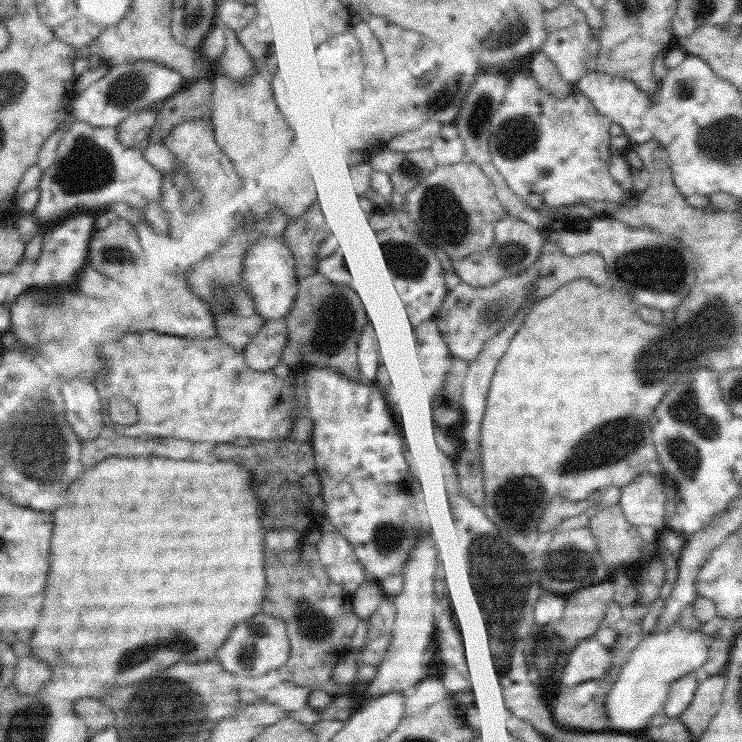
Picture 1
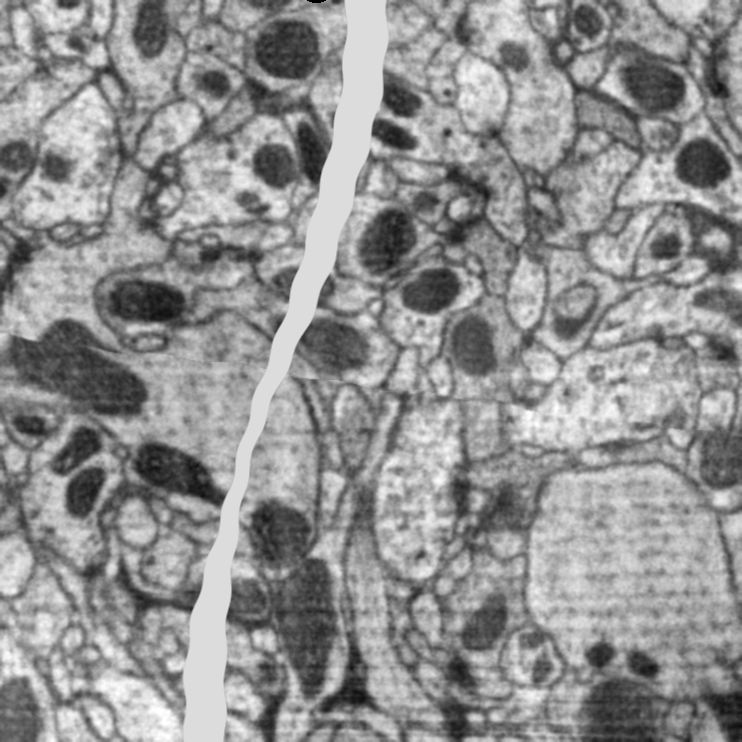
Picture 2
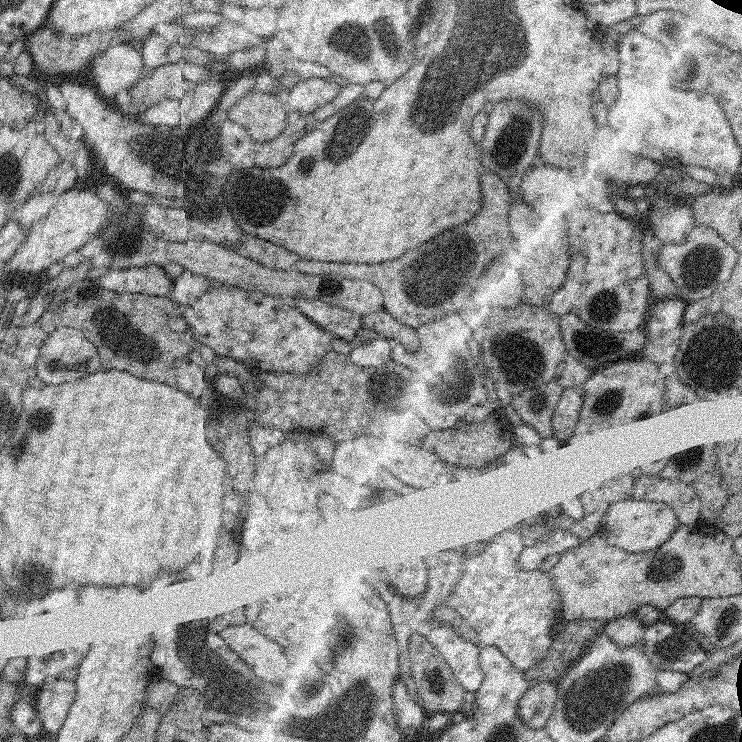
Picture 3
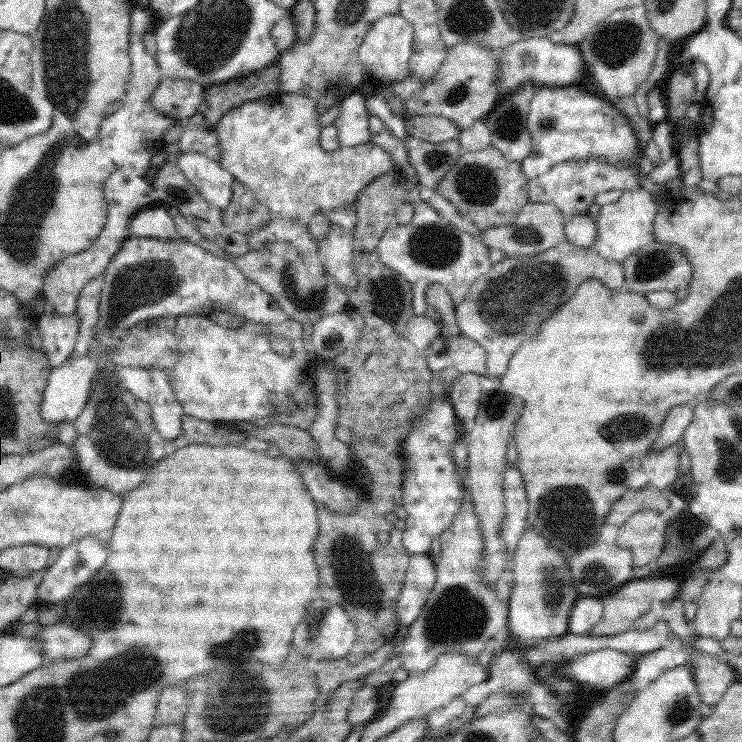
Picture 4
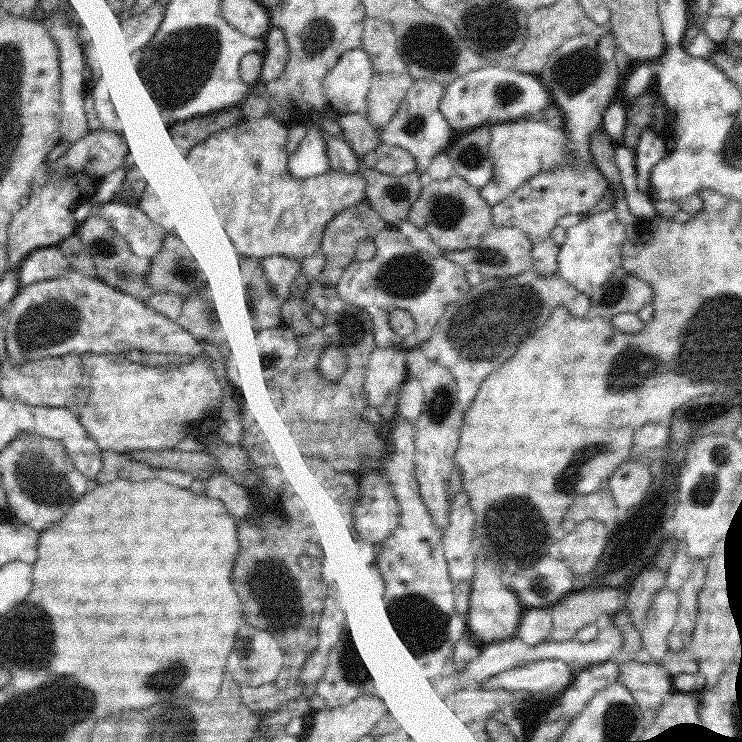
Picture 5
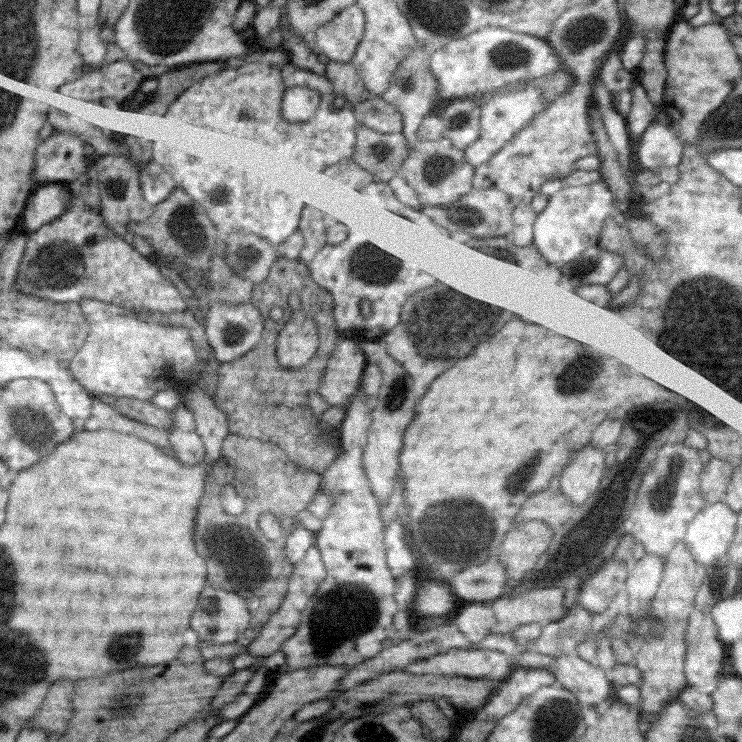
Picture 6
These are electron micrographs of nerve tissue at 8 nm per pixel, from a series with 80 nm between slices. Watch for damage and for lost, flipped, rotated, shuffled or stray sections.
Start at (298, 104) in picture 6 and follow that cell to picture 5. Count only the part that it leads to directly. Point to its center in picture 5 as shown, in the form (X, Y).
(311, 159)

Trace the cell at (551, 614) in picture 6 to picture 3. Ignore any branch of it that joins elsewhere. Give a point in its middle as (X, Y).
(175, 81)

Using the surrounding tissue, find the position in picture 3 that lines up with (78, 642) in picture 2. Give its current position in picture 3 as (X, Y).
(207, 5)

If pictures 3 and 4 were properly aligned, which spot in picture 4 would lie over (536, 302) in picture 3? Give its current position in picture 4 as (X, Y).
(533, 186)

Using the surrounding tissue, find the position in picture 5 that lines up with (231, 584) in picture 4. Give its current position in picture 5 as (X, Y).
(158, 612)

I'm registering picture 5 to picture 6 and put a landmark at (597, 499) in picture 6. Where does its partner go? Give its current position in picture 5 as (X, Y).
(644, 499)

